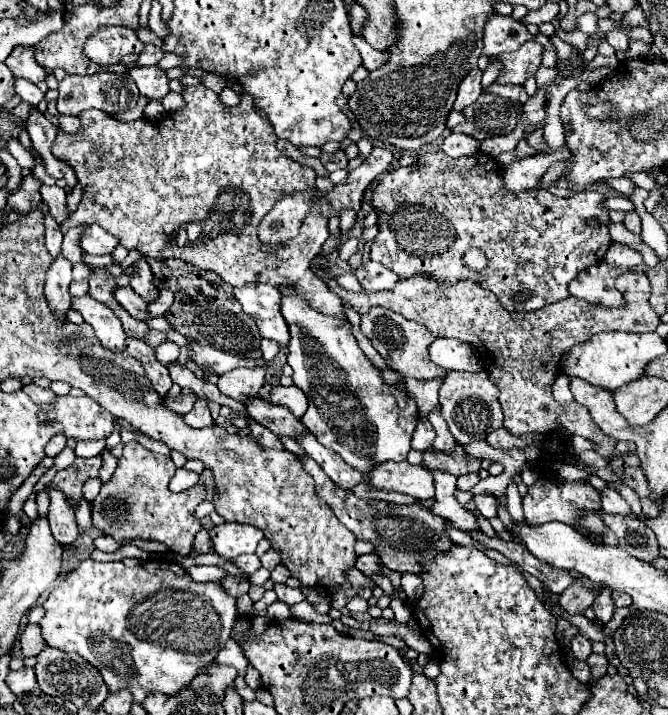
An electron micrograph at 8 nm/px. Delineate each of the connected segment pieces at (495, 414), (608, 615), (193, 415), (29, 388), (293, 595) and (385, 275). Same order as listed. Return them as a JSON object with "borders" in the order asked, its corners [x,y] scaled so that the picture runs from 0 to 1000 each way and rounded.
{"borders":[[[[728,516],[713,522],[683,522],[683,527],[677,524],[677,519],[671,519],[659,541],[659,575],[686,620],[698,622],[713,614],[728,614],[737,603],[751,597],[751,572],[746,564],[746,552],[749,547],[740,533],[734,533]]],[[[901,824],[898,832],[892,835],[892,841],[886,843],[886,852],[892,857],[892,866],[901,869],[901,871],[910,871],[922,855],[922,846],[916,841],[916,832],[910,824]]],[[[296,558],[293,566],[287,569],[284,578],[272,580],[275,589],[281,589],[284,597],[311,597],[317,594],[317,583],[314,583],[314,572],[311,572],[311,561],[308,558]]],[[[51,536],[36,538],[33,547],[36,547],[48,561],[54,561],[54,564],[69,564],[69,561],[78,561],[78,555],[84,555],[75,544],[63,544],[63,541],[51,538]]],[[[413,815],[413,818],[410,818],[410,827],[413,827],[416,838],[425,841],[428,846],[443,846],[443,843],[455,841],[455,832],[452,832],[449,824],[437,824],[437,821],[431,821],[431,818]]],[[[563,365],[542,368],[530,382],[548,407],[575,407],[593,399],[593,382]]]]}

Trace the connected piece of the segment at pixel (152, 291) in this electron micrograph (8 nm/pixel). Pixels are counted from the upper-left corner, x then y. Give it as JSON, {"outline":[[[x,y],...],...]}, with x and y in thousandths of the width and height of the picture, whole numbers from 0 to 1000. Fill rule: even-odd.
{"outline":[[[210,359],[195,371],[195,376],[195,401],[204,404],[204,410],[213,410],[219,421],[231,421],[237,415],[237,407],[228,399],[228,379],[222,368]]]}

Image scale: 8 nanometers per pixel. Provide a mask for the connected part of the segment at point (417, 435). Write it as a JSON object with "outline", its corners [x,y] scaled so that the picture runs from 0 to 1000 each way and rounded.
{"outline":[[[629,583],[626,594],[620,600],[620,608],[617,608],[617,628],[638,631],[641,625],[647,625],[650,614],[653,614],[653,603],[650,603],[647,592],[638,583]]]}

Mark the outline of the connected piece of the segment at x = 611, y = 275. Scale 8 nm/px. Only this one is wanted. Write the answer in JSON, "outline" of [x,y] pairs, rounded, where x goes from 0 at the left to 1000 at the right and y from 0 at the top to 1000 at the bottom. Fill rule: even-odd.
{"outline":[[[898,365],[892,371],[883,371],[880,376],[874,376],[874,382],[865,382],[862,390],[850,399],[850,404],[859,415],[877,418],[883,424],[928,429],[931,413],[919,401],[922,387],[925,387],[922,379],[907,373],[904,365]]]}

